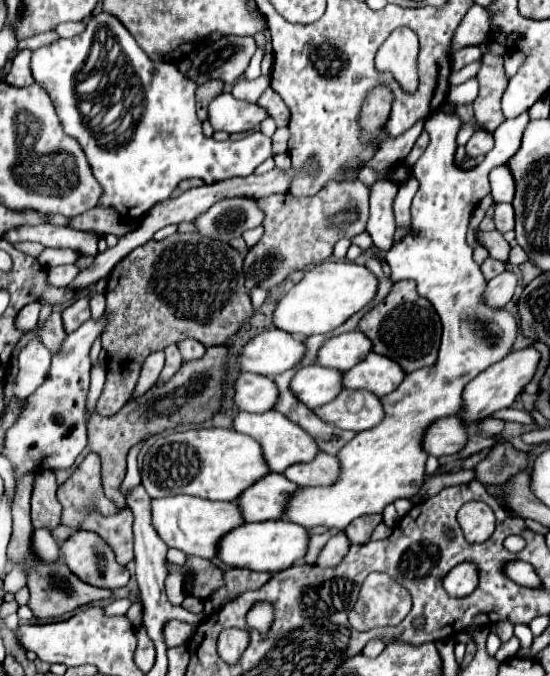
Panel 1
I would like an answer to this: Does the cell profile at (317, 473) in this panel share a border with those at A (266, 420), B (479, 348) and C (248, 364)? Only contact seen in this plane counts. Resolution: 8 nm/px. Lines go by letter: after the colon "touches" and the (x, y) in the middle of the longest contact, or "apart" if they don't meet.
A: touches (301, 462)
B: touches (328, 485)
C: apart

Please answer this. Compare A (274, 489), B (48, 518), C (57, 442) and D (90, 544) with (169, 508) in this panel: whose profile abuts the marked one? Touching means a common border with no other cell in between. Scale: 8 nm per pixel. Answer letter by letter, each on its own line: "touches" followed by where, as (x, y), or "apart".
A: touches (241, 510)
B: apart
C: apart
D: apart

